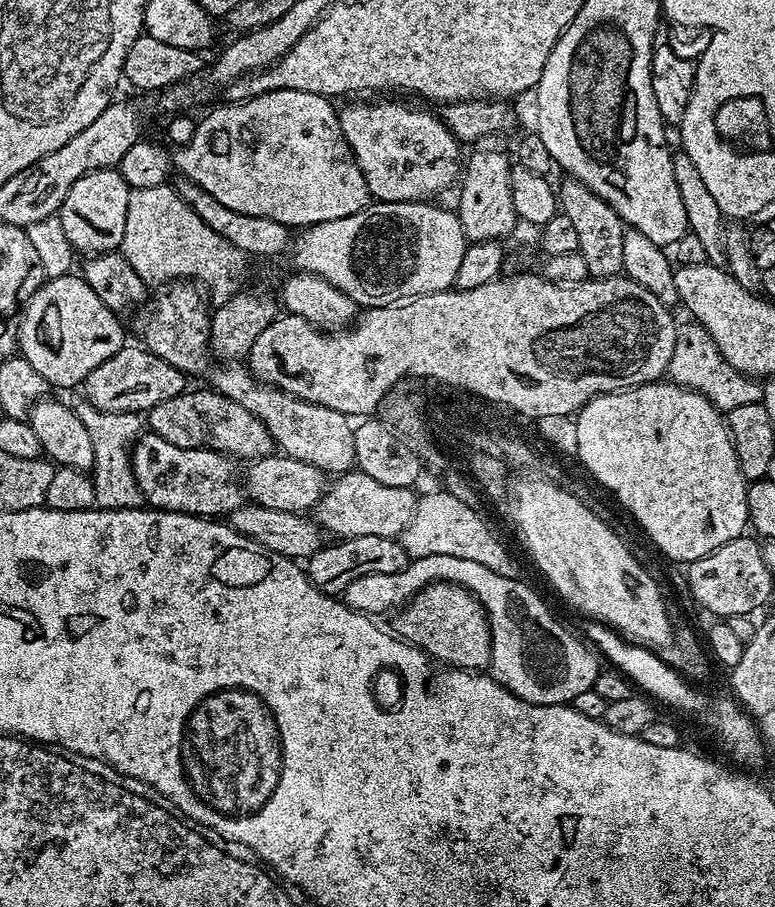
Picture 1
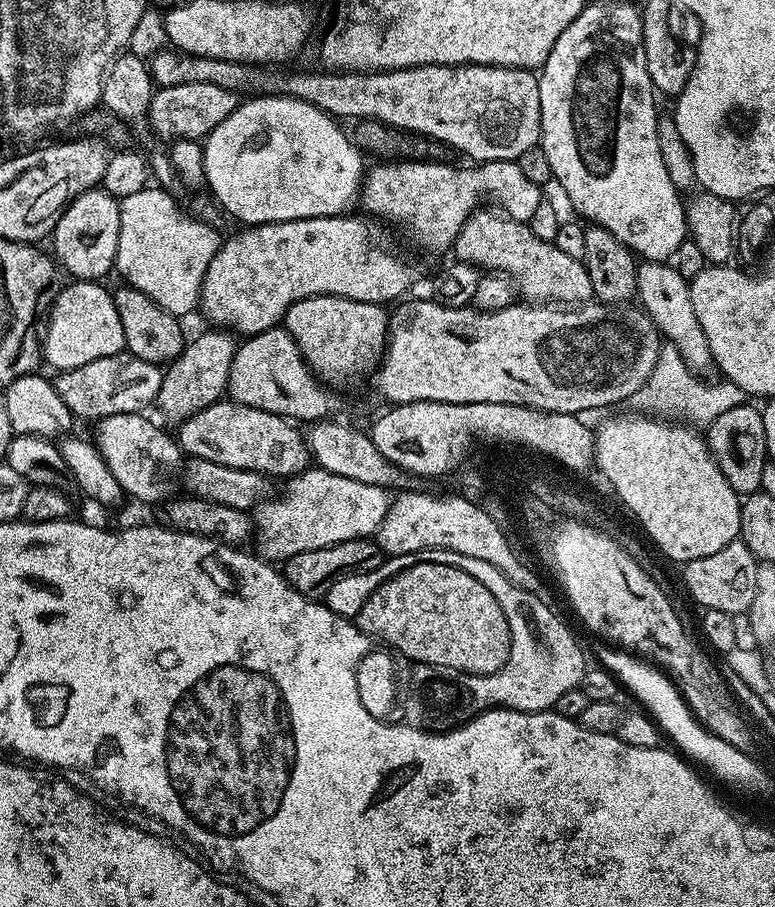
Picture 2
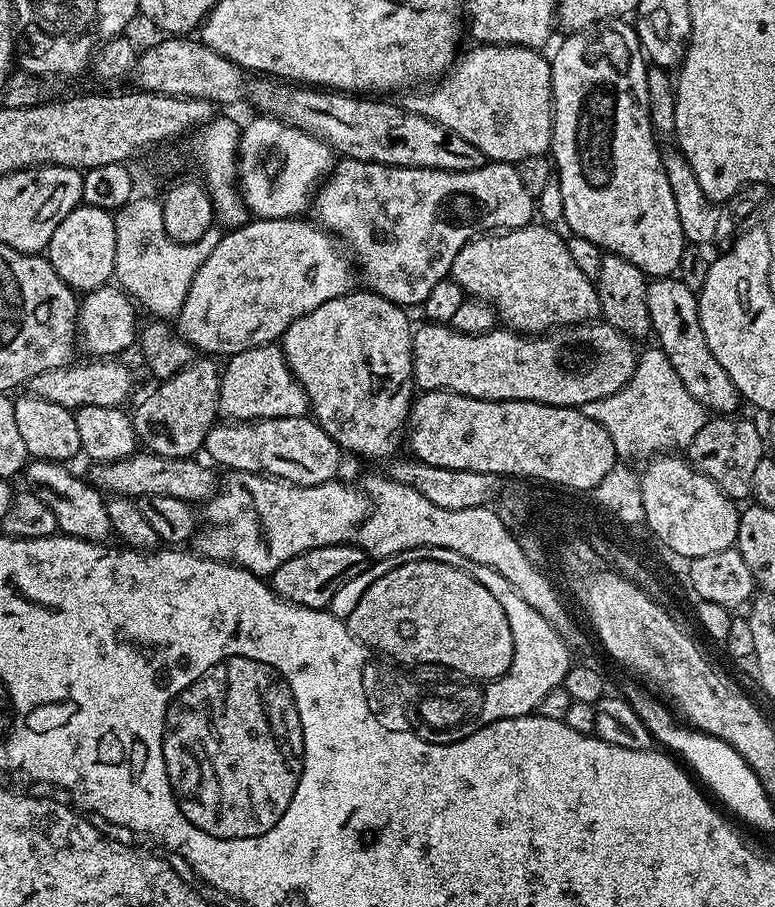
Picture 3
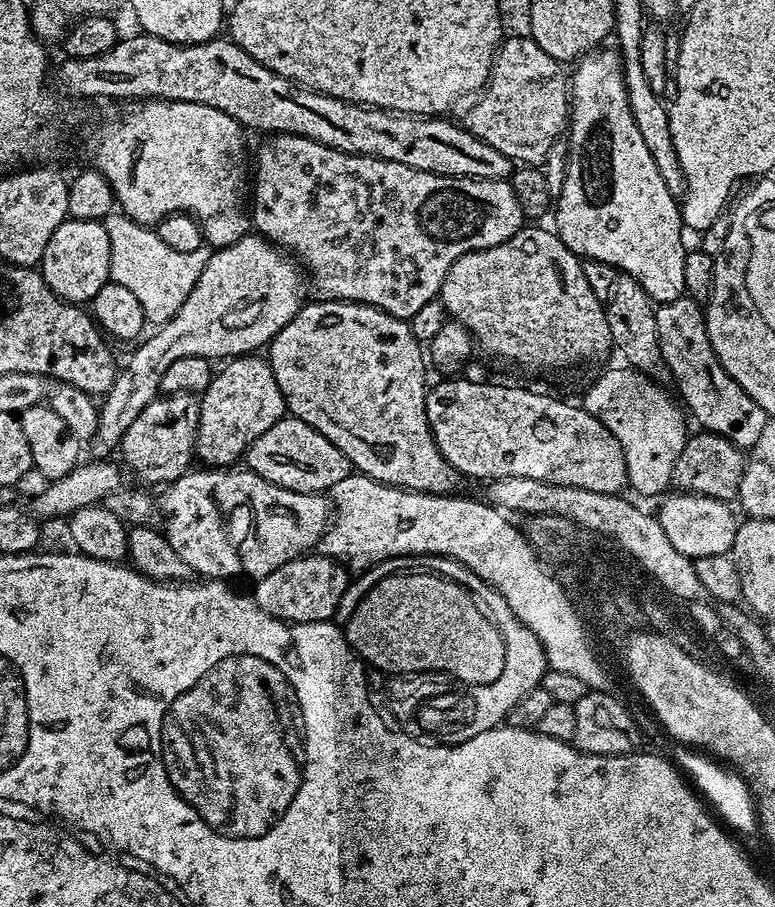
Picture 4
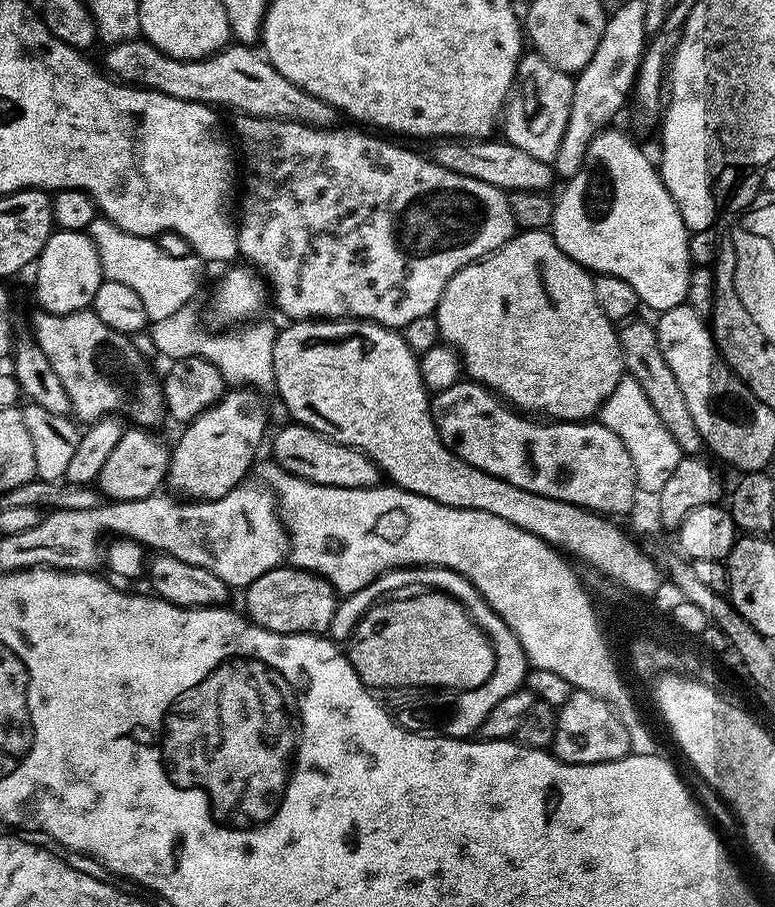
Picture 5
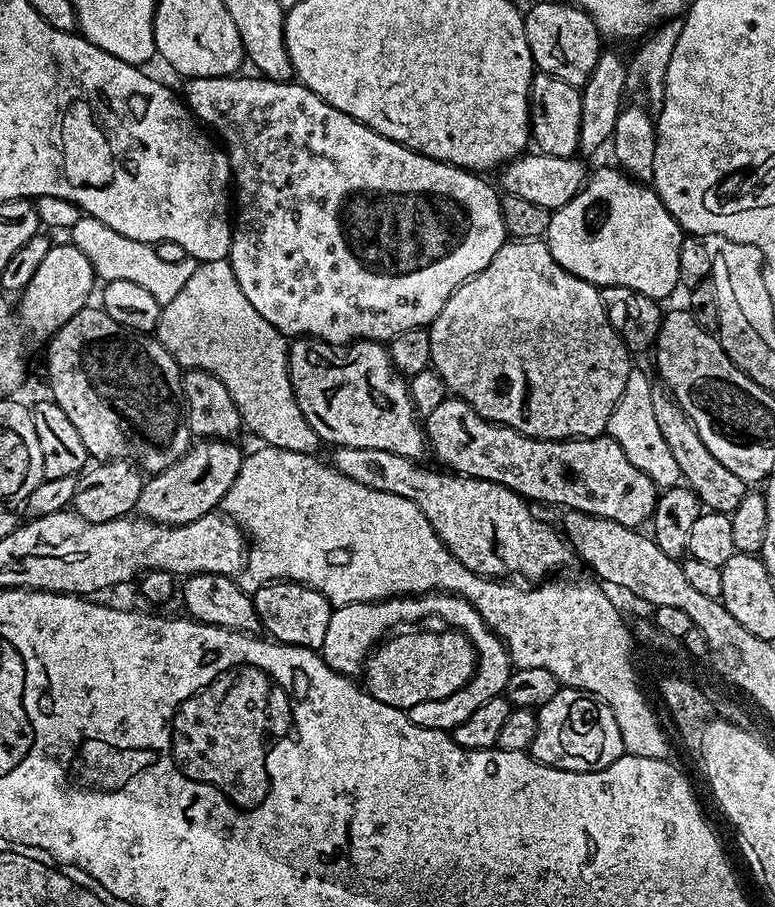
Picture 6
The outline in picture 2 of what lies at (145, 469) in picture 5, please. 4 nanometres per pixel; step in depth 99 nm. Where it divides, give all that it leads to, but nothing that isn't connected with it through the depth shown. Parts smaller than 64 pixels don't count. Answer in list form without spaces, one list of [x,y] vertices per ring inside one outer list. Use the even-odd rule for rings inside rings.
[[[208,330],[187,341],[178,358],[163,369],[162,386],[156,395],[158,408],[168,420],[183,422],[198,410],[225,399],[230,378],[230,366],[238,347],[238,340],[227,330]]]

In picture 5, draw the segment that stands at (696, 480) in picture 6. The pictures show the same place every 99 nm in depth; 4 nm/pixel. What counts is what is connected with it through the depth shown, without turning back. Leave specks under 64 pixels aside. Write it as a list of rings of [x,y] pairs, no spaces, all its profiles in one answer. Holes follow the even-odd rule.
[[[629,319],[621,323],[618,328],[624,371],[634,377],[638,386],[642,386],[642,390],[646,390],[646,398],[650,401],[650,406],[658,410],[658,418],[662,418],[662,426],[670,430],[674,442],[678,442],[681,453],[703,453],[706,448],[704,439],[702,434],[698,434],[698,426],[694,426],[694,418],[690,418],[690,406],[686,406],[686,398],[682,395],[682,386],[678,386],[678,378],[674,378],[666,358],[662,358],[655,327],[640,319]]]

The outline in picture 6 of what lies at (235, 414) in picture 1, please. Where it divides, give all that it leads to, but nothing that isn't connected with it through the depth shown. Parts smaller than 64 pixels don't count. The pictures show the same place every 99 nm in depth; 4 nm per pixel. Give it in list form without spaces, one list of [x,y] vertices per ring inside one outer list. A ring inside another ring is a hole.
[[[336,448],[330,457],[333,468],[337,468],[346,478],[366,486],[370,490],[382,490],[390,494],[398,494],[418,506],[422,514],[426,514],[426,522],[434,526],[434,534],[474,574],[479,576],[503,577],[504,572],[513,572],[516,576],[529,576],[529,581],[536,582],[547,572],[560,568],[574,553],[567,540],[555,527],[552,528],[544,520],[539,520],[532,513],[533,505],[501,484],[489,480],[479,480],[473,476],[453,474],[448,470],[435,472],[432,468],[419,468],[421,465],[400,454],[390,454],[390,450],[366,450],[365,448]]]

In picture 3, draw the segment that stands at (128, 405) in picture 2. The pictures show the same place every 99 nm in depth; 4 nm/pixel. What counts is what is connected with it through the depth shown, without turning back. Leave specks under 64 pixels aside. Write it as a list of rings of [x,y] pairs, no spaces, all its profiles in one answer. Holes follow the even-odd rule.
[[[92,358],[89,364],[73,362],[66,366],[58,366],[54,370],[42,370],[42,374],[34,374],[30,382],[31,395],[38,398],[46,398],[48,402],[58,402],[58,406],[71,408],[73,410],[82,406],[110,406],[119,408],[127,405],[128,395],[132,392],[132,372],[121,361],[116,358]]]

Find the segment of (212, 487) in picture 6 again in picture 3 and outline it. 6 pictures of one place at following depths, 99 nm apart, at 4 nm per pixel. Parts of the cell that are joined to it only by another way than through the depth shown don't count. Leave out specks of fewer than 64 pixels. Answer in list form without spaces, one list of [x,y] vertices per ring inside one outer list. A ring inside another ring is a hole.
[[[263,344],[250,350],[242,350],[237,356],[227,357],[220,374],[221,417],[232,422],[242,420],[269,420],[283,416],[308,416],[308,396],[292,377],[284,357],[283,347]]]

